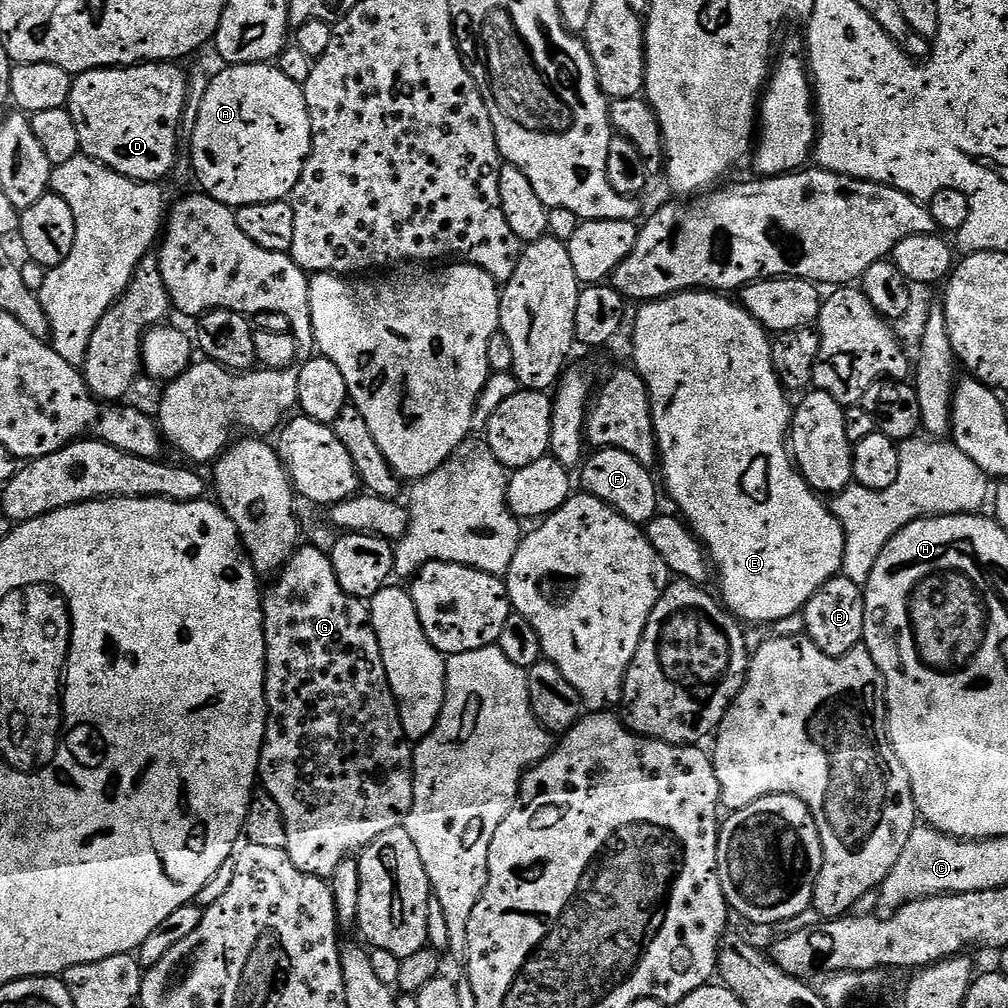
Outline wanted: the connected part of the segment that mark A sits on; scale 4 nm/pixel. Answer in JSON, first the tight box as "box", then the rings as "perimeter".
{"box":[190,62,312,210],"perimeter":[[[268,62],[262,64],[233,64],[221,67],[221,69],[221,72],[216,77],[213,75],[209,79],[205,98],[202,99],[201,109],[198,110],[196,125],[190,135],[190,141],[192,141],[192,160],[190,159],[190,164],[194,169],[195,175],[200,175],[201,186],[199,187],[207,195],[212,196],[218,202],[225,204],[226,207],[233,210],[242,206],[257,204],[258,202],[288,200],[296,189],[296,183],[302,174],[304,163],[308,161],[308,155],[312,149],[312,120],[308,117],[308,111],[306,110],[306,98],[304,97],[303,87],[290,82],[290,78],[286,78],[286,74],[282,74],[279,66],[273,66]]]}

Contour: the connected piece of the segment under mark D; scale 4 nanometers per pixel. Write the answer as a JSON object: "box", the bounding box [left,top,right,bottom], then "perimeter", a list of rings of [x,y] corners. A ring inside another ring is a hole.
{"box":[66,62,189,181],"perimeter":[[[145,62],[119,68],[95,68],[79,73],[73,79],[66,107],[74,118],[74,126],[78,126],[81,153],[93,156],[99,164],[105,164],[129,180],[163,181],[163,176],[167,172],[171,173],[178,164],[176,136],[181,135],[188,88],[189,77],[186,72],[172,62]]]}

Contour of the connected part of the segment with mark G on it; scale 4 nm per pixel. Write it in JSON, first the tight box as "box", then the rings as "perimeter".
{"box":[259,546,414,878],"perimeter":[[[307,546],[297,547],[292,559],[280,569],[272,585],[267,585],[262,596],[264,605],[264,637],[266,638],[266,678],[264,693],[268,699],[268,725],[264,735],[264,745],[260,755],[259,783],[263,791],[278,802],[282,818],[286,818],[286,846],[290,862],[311,876],[331,878],[338,862],[349,859],[353,854],[367,848],[378,834],[386,830],[405,827],[414,802],[414,782],[412,781],[413,741],[404,735],[400,721],[400,707],[396,705],[396,695],[389,689],[378,638],[372,629],[372,614],[369,605],[357,596],[348,596],[334,574],[334,566],[329,553]]]}

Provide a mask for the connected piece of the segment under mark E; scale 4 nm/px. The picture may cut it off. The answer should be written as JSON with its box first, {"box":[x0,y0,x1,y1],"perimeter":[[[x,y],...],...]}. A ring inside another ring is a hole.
{"box":[632,290,846,624],"perimeter":[[[693,290],[691,292],[678,292],[674,296],[666,296],[662,300],[649,300],[641,303],[640,308],[636,312],[636,325],[632,328],[632,360],[637,374],[646,382],[648,393],[650,394],[650,402],[652,403],[652,421],[654,422],[654,430],[656,431],[656,447],[658,449],[658,468],[664,471],[664,480],[662,476],[662,484],[668,487],[668,492],[672,495],[674,503],[680,507],[679,515],[686,521],[689,529],[694,533],[697,540],[706,549],[706,555],[714,565],[714,572],[720,575],[720,592],[722,603],[737,620],[748,624],[776,624],[779,620],[788,620],[792,615],[803,613],[804,607],[810,602],[810,598],[814,598],[814,594],[820,587],[826,583],[830,578],[841,575],[844,567],[844,551],[846,550],[846,540],[844,538],[844,531],[838,522],[831,507],[813,490],[812,487],[804,481],[804,475],[801,474],[799,468],[794,466],[794,461],[790,455],[790,429],[792,427],[792,413],[794,411],[793,401],[788,401],[789,393],[786,391],[783,384],[780,383],[778,374],[774,370],[774,362],[772,361],[772,340],[769,333],[764,327],[758,323],[751,314],[749,314],[743,304],[737,302],[735,299],[729,298],[727,295],[713,292],[711,290]]]}

